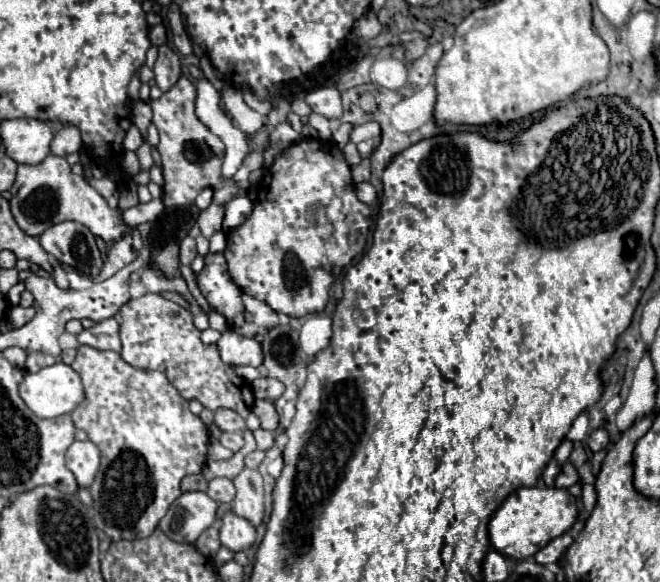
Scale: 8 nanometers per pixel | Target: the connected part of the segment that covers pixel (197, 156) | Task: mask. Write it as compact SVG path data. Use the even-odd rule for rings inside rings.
M181 77L167 93L159 99L151 101L153 109L153 125L159 131L157 151L161 155L161 171L163 171L163 203L165 207L177 205L193 205L195 197L201 189L213 189L213 199L223 199L223 203L235 199L239 195L239 187L233 179L225 179L221 175L221 163L225 155L225 145L217 135L213 135L203 123L199 123L193 107L195 107L195 85Z

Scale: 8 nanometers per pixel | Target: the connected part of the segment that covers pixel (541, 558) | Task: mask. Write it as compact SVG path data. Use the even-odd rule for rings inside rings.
M569 533L553 539L551 543L547 543L541 551L537 551L535 555L535 561L541 563L541 565L547 565L547 563L557 563L561 559L561 555L565 553L565 549L573 543L573 537Z

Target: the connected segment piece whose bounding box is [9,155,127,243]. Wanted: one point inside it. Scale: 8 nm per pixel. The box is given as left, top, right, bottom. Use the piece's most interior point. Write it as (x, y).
(45, 194)

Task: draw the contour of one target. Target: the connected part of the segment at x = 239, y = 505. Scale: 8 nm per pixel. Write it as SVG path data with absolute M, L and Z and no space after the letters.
M243 469L235 479L237 497L231 503L231 509L235 515L247 519L253 527L259 527L263 523L265 505L263 505L263 479L257 469Z

